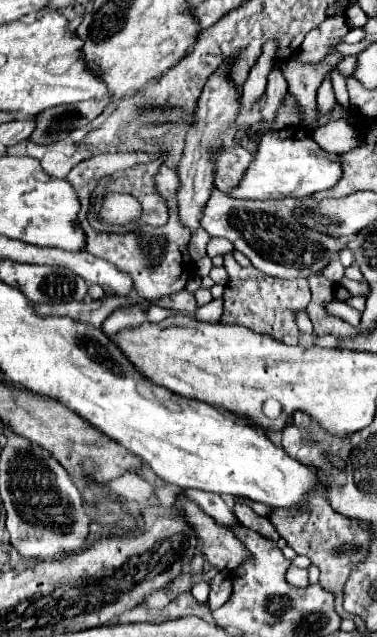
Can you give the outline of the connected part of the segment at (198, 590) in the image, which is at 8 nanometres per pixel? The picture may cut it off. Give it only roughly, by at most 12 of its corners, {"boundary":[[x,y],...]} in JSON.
{"boundary":[[200,581],[191,589],[201,603],[208,601],[210,582]]}

